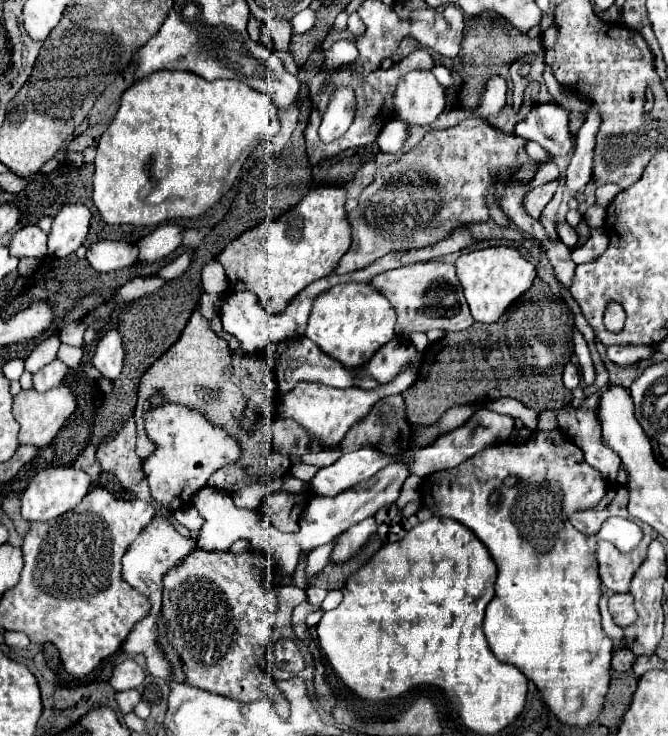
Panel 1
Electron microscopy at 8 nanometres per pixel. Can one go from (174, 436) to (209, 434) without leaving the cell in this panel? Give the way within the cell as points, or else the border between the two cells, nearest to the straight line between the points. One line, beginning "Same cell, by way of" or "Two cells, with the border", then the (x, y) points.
Same cell, by way of (191, 435)

